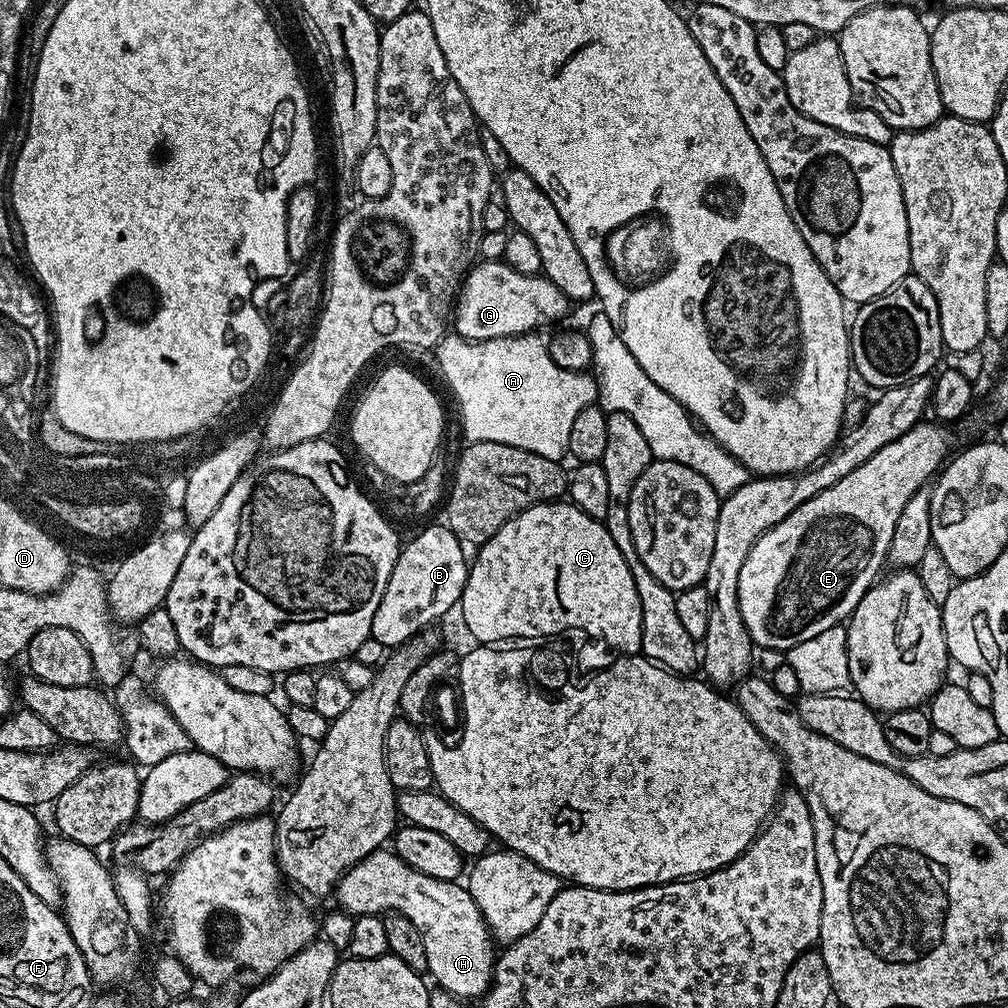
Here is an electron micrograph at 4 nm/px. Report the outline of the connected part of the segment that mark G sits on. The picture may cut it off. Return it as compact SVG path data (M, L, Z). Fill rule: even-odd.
M500 260L476 262L468 269L454 301L454 332L464 340L523 336L535 333L539 324L562 319L568 308L570 302L562 290L543 274L518 274L518 270Z

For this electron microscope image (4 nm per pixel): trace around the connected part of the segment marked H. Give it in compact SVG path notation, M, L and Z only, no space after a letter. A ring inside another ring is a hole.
M377 850L360 863L352 865L351 869L340 877L340 882L334 889L334 900L337 900L340 903L337 905L343 911L349 912L353 918L377 914L395 914L410 918L410 922L414 922L414 926L418 926L422 934L422 942L426 946L427 975L436 979L434 984L437 989L444 989L457 999L467 1002L483 997L488 991L488 986L492 983L494 944L490 939L488 923L482 918L474 898L463 883L430 878L404 864L402 858L391 851Z

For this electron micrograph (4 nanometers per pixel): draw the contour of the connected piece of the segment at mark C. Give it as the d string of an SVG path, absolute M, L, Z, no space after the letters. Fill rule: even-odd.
M549 502L535 504L525 512L519 512L511 520L506 521L485 544L479 545L476 561L471 561L468 569L468 581L464 592L460 595L458 613L464 619L470 635L476 639L475 643L480 646L496 646L501 642L548 642L544 640L560 640L564 636L566 643L572 647L576 655L576 664L585 668L585 673L591 674L602 668L609 668L614 661L621 656L635 656L640 652L642 642L642 606L638 602L638 590L634 586L634 578L630 574L630 566L626 566L626 558L622 558L622 550L614 546L614 538L610 538L610 530L602 520L590 518L582 510L578 510L571 502Z

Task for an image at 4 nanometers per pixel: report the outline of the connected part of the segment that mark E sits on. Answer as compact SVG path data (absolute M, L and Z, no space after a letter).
M928 423L915 424L902 438L896 438L890 446L882 446L874 458L862 462L858 470L850 470L850 474L846 474L842 482L834 482L830 490L822 490L822 494L802 502L802 506L754 542L746 562L742 562L742 574L738 574L738 606L742 622L757 649L787 650L830 627L843 625L869 588L877 583L880 567L888 560L894 526L906 502L941 471L950 456L948 432L944 429L947 427Z

